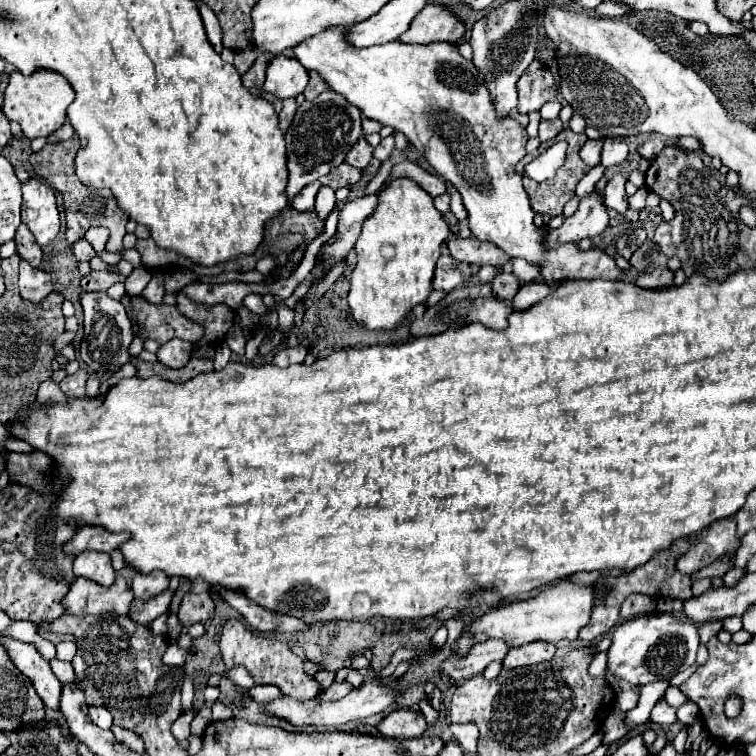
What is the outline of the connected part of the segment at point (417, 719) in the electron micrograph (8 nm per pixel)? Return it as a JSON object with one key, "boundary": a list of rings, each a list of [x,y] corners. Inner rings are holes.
{"boundary":[[[397,709],[389,713],[379,725],[377,731],[385,737],[397,737],[397,739],[411,739],[421,737],[427,729],[425,717],[413,709]]]}

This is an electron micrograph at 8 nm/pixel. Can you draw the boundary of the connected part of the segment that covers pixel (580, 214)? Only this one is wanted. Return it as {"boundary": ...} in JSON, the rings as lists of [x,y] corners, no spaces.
{"boundary":[[[591,191],[581,199],[575,215],[567,217],[559,229],[549,233],[547,243],[555,245],[555,243],[567,243],[567,241],[577,243],[585,237],[593,239],[593,237],[599,237],[607,229],[607,225],[609,225],[609,215],[603,203],[603,195],[599,195],[597,191]]]}

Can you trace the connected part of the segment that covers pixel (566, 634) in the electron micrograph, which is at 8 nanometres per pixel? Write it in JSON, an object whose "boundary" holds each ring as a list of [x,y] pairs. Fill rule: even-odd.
{"boundary":[[[557,583],[541,591],[537,597],[525,601],[513,601],[509,605],[497,607],[487,611],[485,615],[473,619],[465,631],[473,635],[475,643],[487,641],[487,637],[495,637],[505,641],[509,647],[525,645],[537,639],[557,643],[561,639],[577,639],[581,627],[587,625],[593,605],[593,587],[591,585],[571,585],[571,583]]]}

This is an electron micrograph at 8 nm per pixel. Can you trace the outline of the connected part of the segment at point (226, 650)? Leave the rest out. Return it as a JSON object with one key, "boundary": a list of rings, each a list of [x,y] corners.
{"boundary":[[[229,619],[223,625],[219,647],[221,647],[221,657],[223,657],[225,667],[227,669],[233,669],[233,667],[239,667],[239,665],[245,667],[249,671],[249,675],[255,679],[257,685],[263,685],[263,683],[277,685],[287,697],[295,697],[297,701],[313,699],[319,693],[319,685],[315,683],[313,677],[305,675],[303,661],[289,649],[287,643],[261,637],[237,619]]]}

